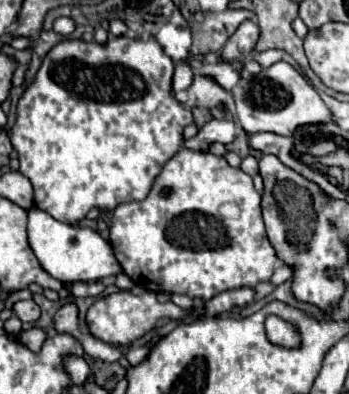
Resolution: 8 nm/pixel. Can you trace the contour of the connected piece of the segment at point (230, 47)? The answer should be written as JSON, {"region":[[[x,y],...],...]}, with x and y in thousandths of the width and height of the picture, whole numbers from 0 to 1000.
{"region":[[[702,51],[679,81],[645,107],[645,117],[633,122],[628,142],[645,157],[702,157],[702,147],[731,127],[731,112],[742,102],[742,66]]]}

